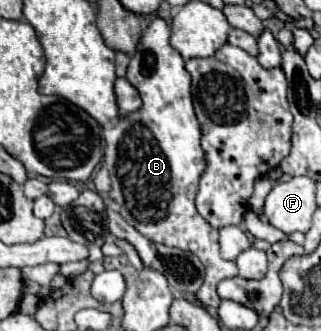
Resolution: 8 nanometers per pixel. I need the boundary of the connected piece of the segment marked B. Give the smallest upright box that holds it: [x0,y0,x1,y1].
[105,17,237,307]

